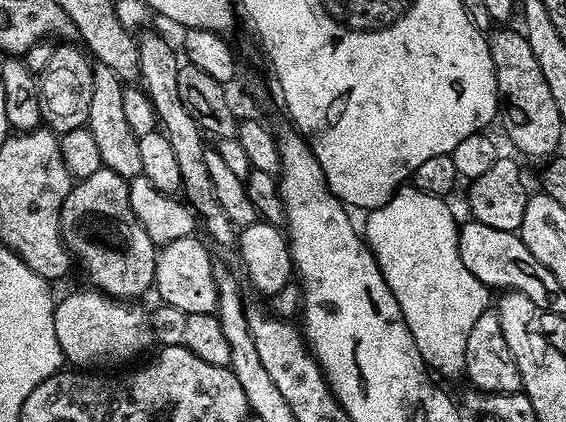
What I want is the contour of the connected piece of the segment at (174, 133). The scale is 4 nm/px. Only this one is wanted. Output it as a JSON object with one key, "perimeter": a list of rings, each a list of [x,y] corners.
{"perimeter":[[[144,30],[141,33],[144,33],[142,37],[136,40],[137,56],[141,66],[139,83],[151,97],[151,105],[155,105],[160,130],[165,132],[167,141],[171,141],[171,149],[175,153],[175,158],[179,164],[181,191],[187,200],[188,206],[200,218],[201,215],[205,218],[205,229],[210,237],[219,246],[232,248],[236,244],[239,231],[227,217],[227,213],[223,213],[223,205],[219,205],[219,197],[215,197],[215,185],[211,185],[211,173],[207,170],[206,136],[203,134],[201,126],[195,121],[195,117],[191,117],[191,113],[187,113],[183,100],[179,98],[179,69],[181,63],[179,62],[178,52],[175,47],[175,52],[173,52],[172,45],[163,36],[156,35],[153,31],[146,31]]]}

